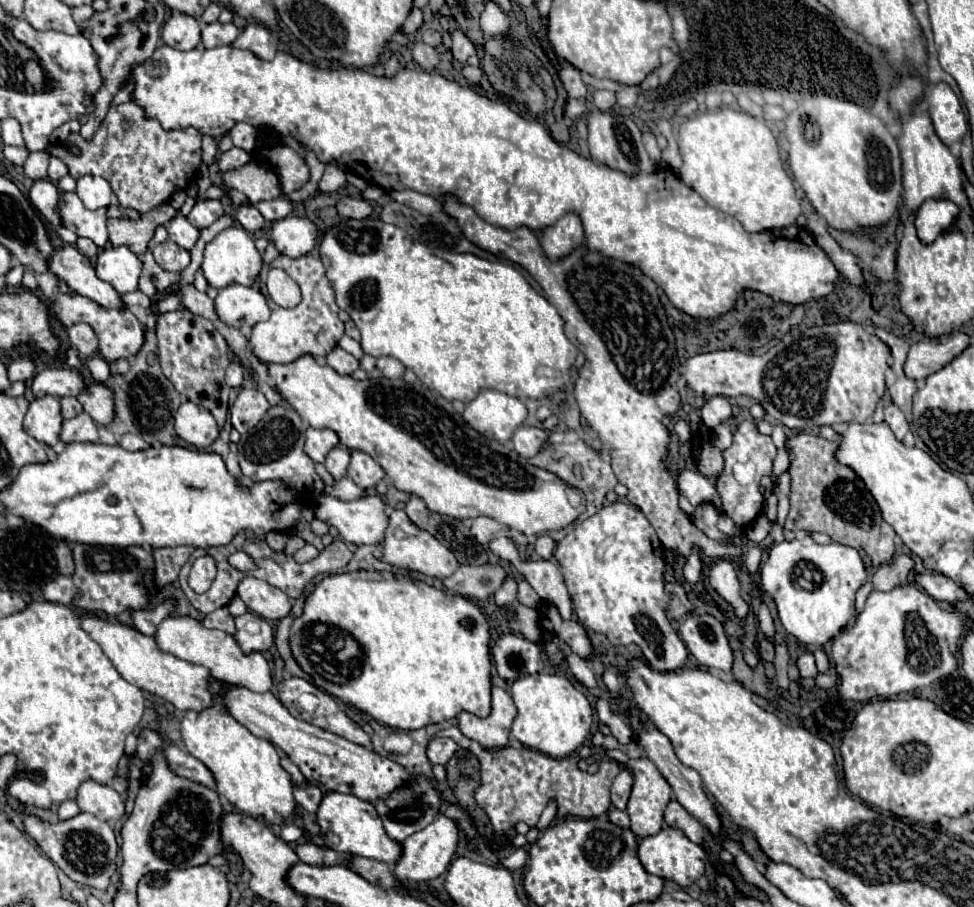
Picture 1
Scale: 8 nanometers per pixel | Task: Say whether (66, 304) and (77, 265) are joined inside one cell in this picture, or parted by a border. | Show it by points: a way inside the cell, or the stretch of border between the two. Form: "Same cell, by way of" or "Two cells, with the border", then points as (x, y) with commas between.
Two cells, with the border (71, 293), (88, 297), (88, 299), (96, 301), (96, 303), (99, 303), (100, 305), (102, 305), (102, 307), (124, 307)

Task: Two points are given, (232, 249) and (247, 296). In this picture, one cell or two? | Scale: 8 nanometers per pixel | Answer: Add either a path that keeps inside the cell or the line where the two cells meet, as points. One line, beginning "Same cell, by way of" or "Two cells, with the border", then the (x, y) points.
Two cells, with the border (218, 290), (233, 284), (240, 284), (244, 287), (256, 286)

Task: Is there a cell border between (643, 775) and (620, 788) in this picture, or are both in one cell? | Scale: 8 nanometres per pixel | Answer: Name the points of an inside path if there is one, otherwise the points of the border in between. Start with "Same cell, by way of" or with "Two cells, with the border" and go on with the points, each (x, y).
Two cells, with the border (624, 767), (627, 767), (629, 768), (629, 770), (631, 770), (634, 778), (630, 798), (627, 804), (627, 811)

